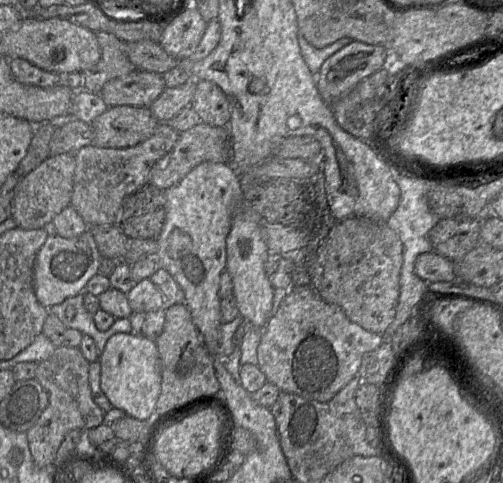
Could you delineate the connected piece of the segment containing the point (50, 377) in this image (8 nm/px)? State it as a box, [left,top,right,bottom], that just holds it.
[26,346,105,467]

